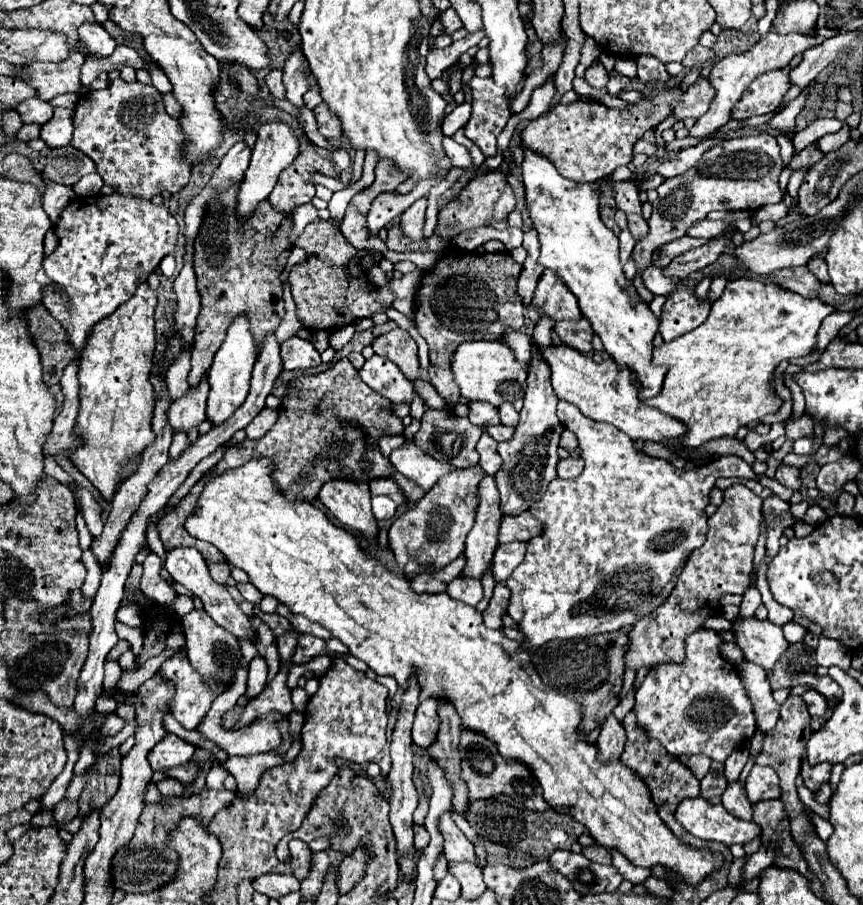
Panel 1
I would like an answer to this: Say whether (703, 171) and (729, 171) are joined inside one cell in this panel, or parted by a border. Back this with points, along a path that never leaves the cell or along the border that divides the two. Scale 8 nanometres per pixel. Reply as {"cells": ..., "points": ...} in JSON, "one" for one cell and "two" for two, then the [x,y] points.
{"cells":"one","points":[[716,169]]}

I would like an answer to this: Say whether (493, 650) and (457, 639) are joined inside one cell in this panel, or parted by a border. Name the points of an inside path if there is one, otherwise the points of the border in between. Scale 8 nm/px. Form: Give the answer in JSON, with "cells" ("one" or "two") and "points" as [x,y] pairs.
{"cells":"one","points":[[475,646]]}

